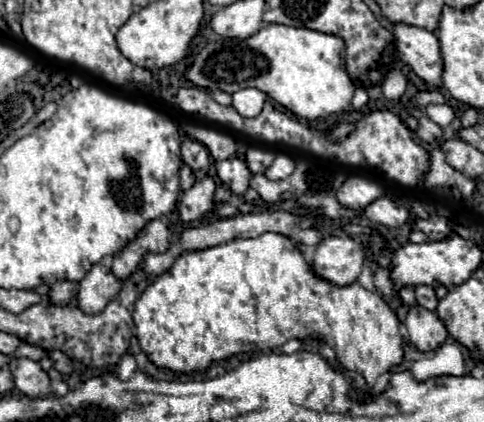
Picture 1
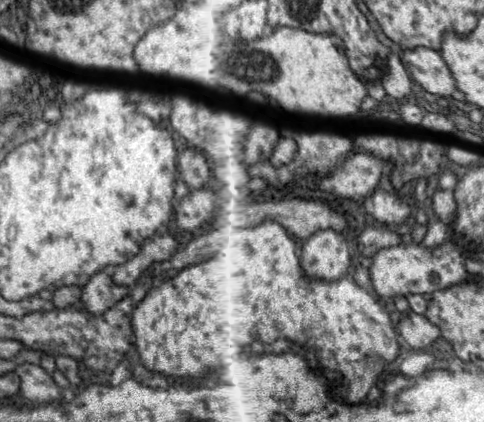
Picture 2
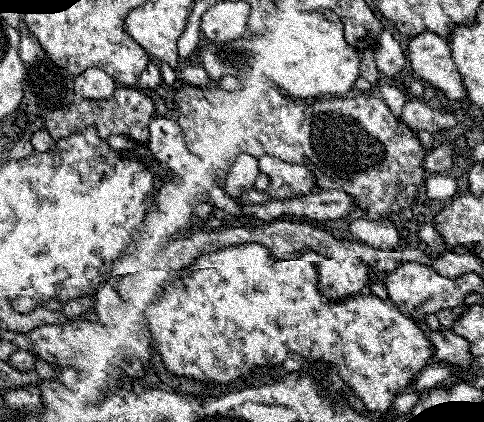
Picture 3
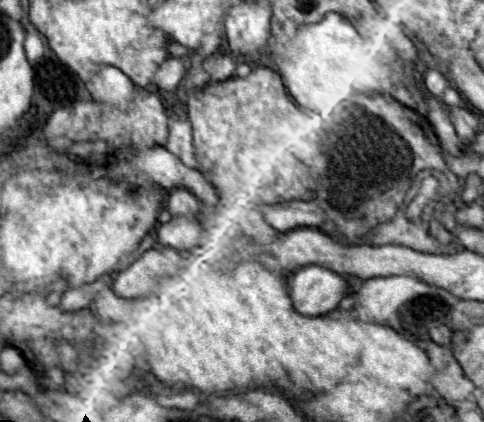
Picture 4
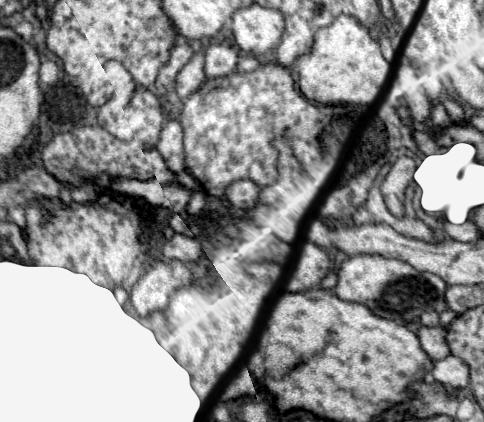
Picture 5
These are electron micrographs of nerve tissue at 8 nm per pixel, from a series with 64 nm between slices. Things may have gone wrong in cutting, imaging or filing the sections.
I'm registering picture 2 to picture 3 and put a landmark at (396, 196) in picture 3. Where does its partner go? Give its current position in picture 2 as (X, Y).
(425, 163)

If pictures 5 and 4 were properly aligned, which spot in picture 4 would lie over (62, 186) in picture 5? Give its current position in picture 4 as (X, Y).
(55, 168)

